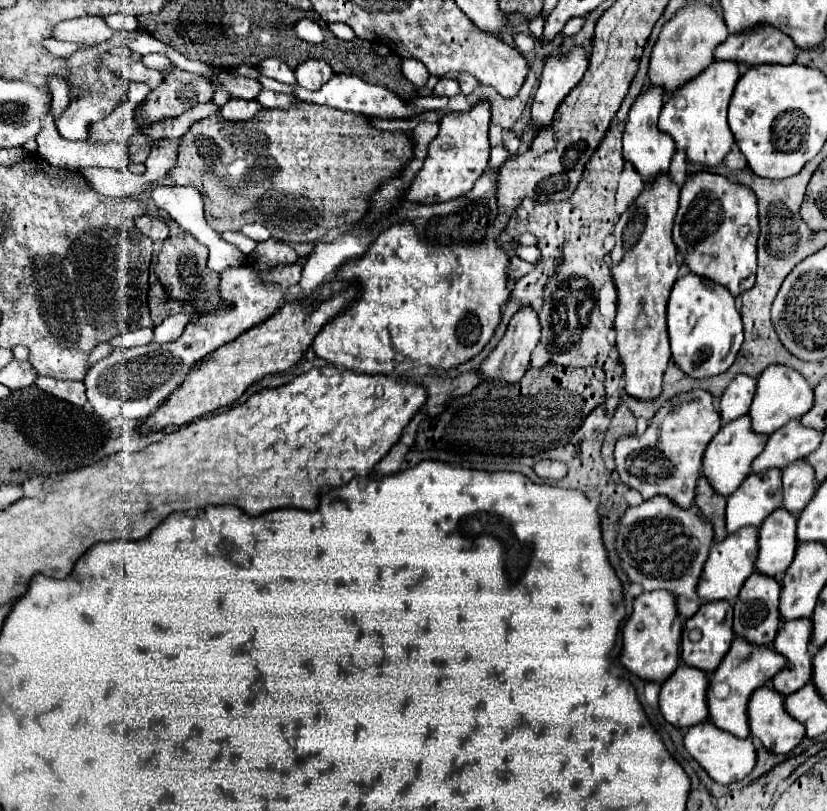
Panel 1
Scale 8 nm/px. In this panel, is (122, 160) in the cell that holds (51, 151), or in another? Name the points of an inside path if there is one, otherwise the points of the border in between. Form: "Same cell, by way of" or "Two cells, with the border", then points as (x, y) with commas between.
Same cell, by way of (87, 157)

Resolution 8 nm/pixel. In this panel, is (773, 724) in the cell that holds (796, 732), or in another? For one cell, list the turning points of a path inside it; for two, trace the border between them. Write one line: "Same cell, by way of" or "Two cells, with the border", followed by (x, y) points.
Same cell, by way of (783, 730)

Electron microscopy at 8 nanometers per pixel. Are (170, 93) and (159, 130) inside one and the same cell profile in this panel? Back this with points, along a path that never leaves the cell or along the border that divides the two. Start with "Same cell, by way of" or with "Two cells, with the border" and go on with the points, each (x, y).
Two cells, with the border (142, 130), (147, 125), (151, 125), (152, 122), (180, 117), (184, 112), (211, 101)

